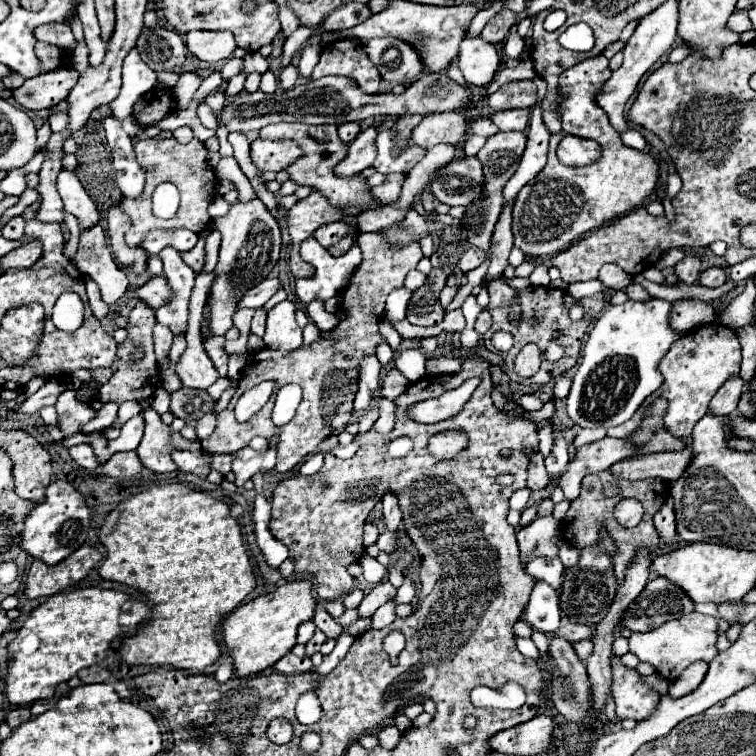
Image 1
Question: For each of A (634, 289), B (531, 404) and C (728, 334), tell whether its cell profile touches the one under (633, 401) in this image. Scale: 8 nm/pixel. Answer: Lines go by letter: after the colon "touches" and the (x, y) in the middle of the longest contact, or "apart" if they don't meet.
A: touches (639, 300)
B: apart
C: touches (655, 391)

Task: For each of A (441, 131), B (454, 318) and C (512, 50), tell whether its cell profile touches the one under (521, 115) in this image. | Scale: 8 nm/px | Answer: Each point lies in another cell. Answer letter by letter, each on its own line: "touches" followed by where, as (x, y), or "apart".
A: apart
B: apart
C: apart

